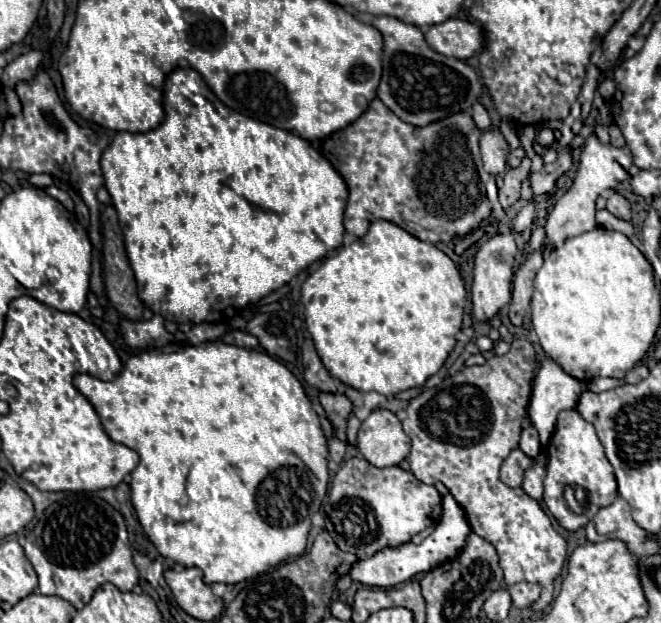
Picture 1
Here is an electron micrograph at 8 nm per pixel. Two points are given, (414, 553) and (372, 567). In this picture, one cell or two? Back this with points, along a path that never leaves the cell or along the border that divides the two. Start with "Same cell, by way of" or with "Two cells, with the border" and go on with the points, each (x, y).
Same cell, by way of (393, 556)

